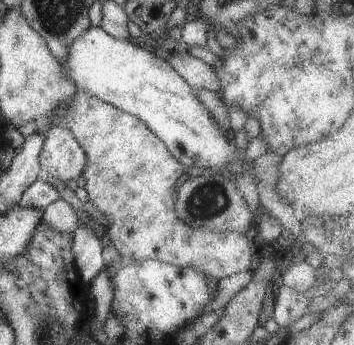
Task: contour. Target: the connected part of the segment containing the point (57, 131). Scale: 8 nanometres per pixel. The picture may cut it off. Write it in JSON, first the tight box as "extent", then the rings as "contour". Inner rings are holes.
{"extent":[39,125,87,181],"contour":[[[52,125],[45,133],[45,140],[39,155],[41,167],[46,168],[58,181],[77,179],[87,164],[86,154],[72,131],[66,126]]]}

